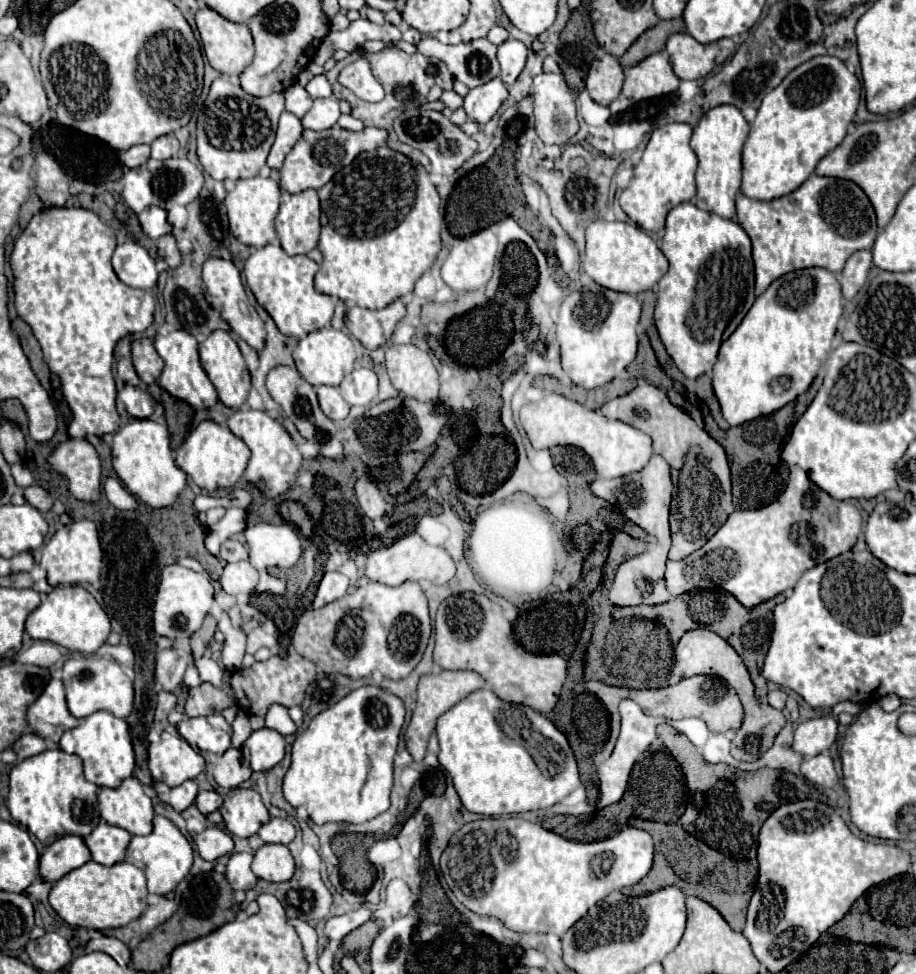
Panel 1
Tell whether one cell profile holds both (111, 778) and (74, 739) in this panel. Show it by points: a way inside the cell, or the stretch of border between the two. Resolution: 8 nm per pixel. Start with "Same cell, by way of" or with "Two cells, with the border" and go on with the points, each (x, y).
Same cell, by way of (102, 762)

